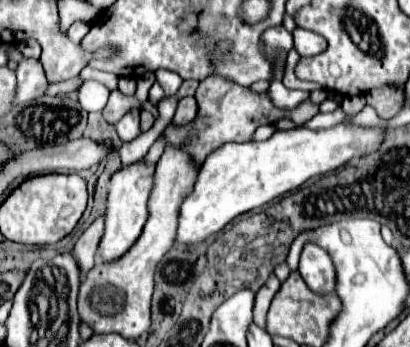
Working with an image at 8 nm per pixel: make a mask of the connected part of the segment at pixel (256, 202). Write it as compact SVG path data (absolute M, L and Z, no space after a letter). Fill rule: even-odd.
M337 124L335 128L327 128L327 130L309 130L305 126L299 126L295 130L285 130L285 132L277 130L265 142L243 142L243 144L227 142L227 144L223 144L219 150L215 150L207 156L207 160L203 162L203 166L199 170L193 192L181 204L175 244L183 244L183 246L203 244L209 236L221 232L239 214L245 214L249 210L265 206L273 198L283 196L283 194L299 188L303 182L307 182L313 176L337 170L339 166L349 162L353 156L365 156L371 150L377 150L381 140L383 140L383 130Z

